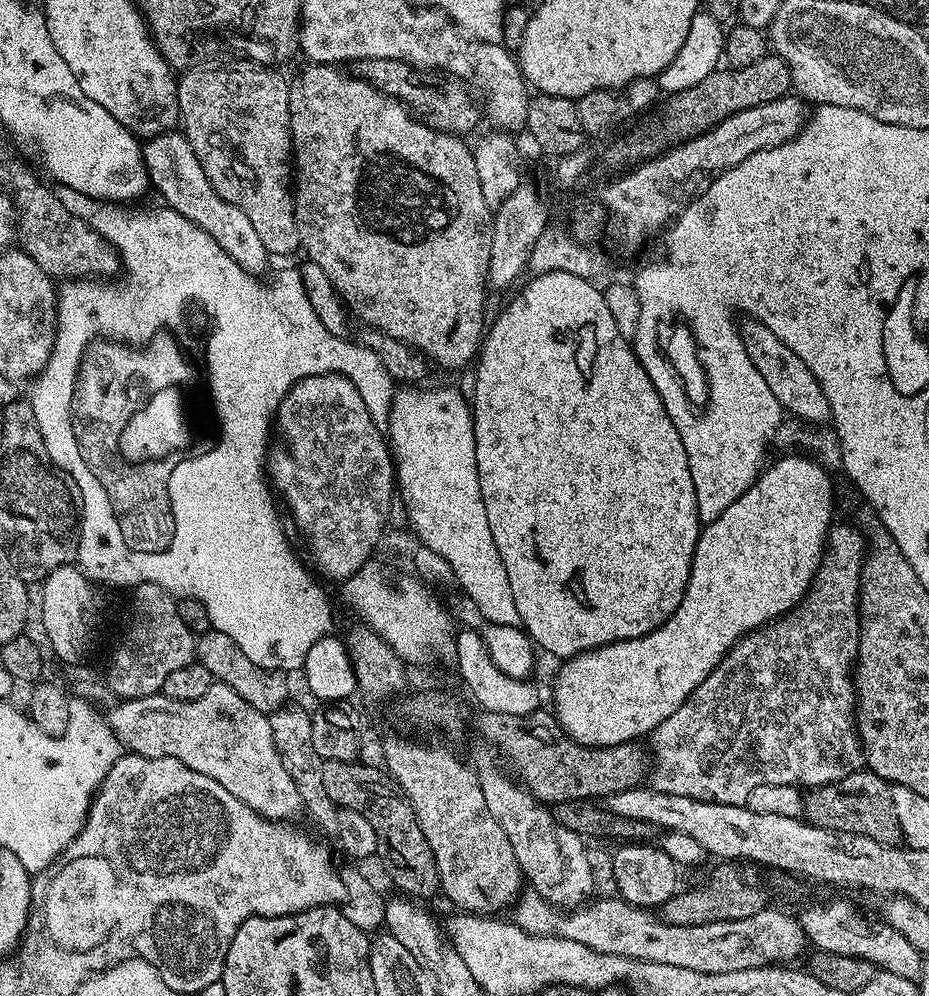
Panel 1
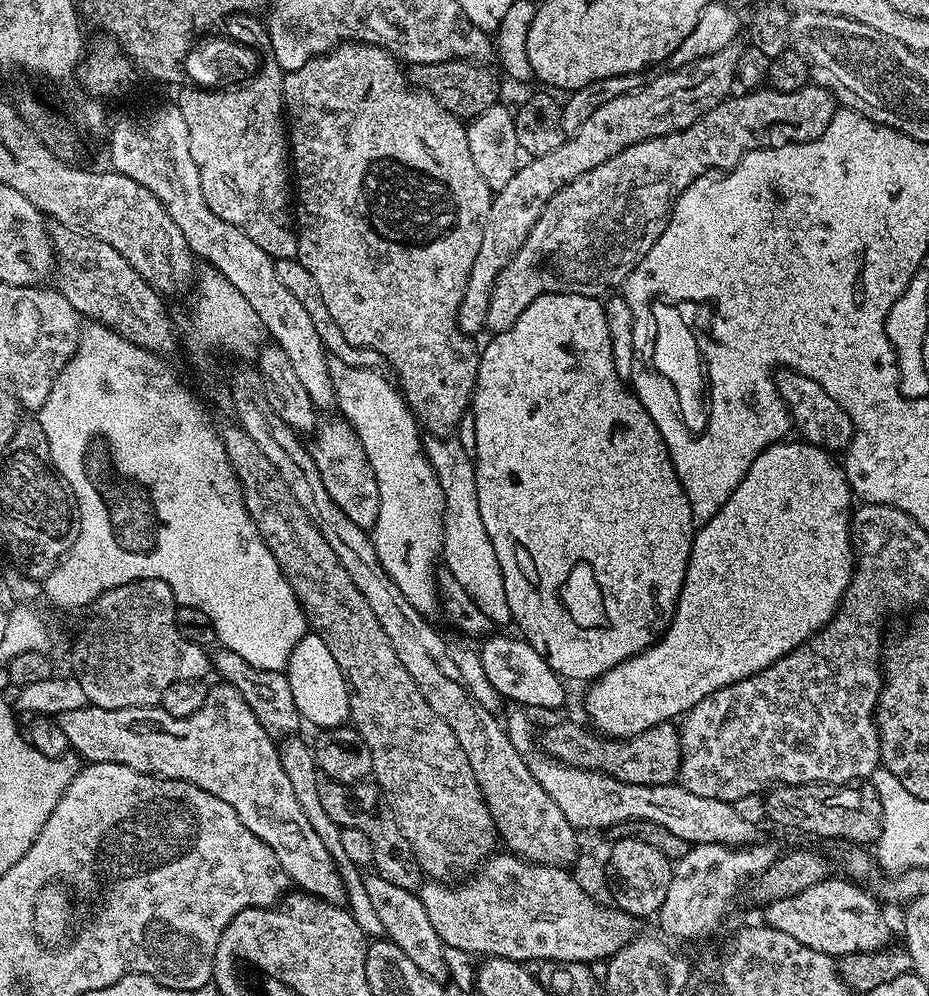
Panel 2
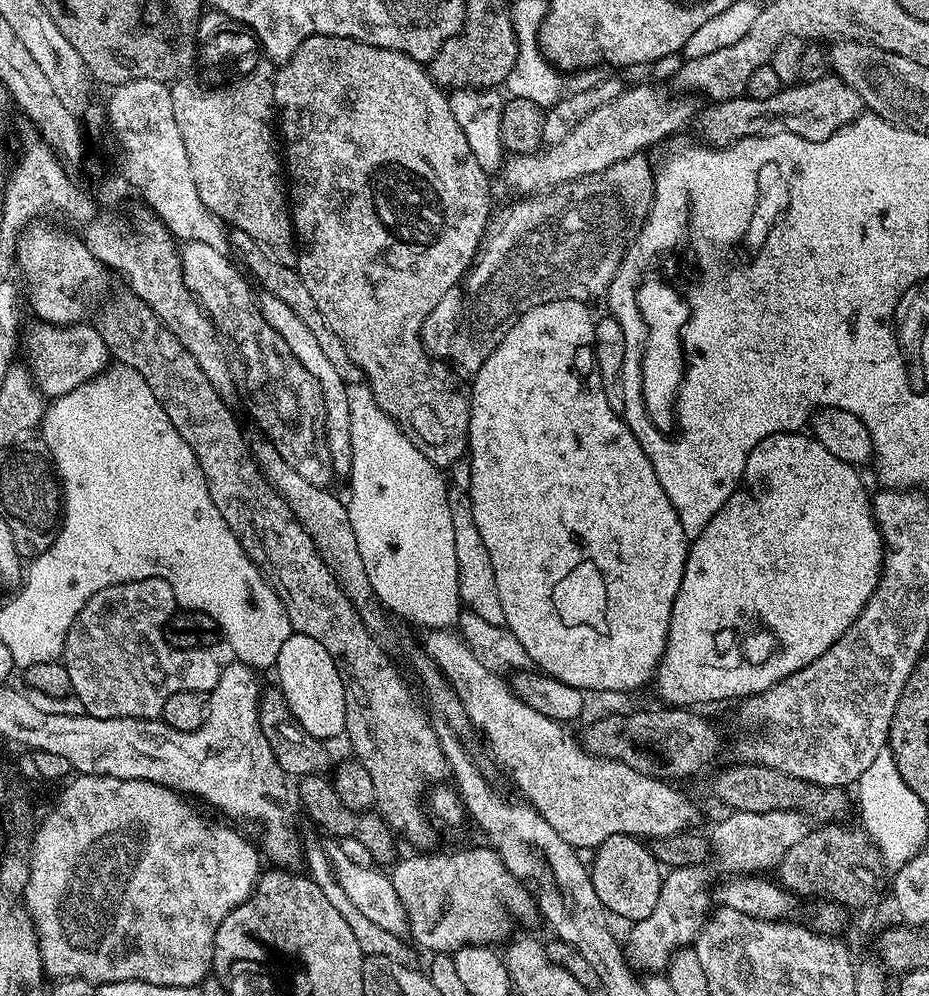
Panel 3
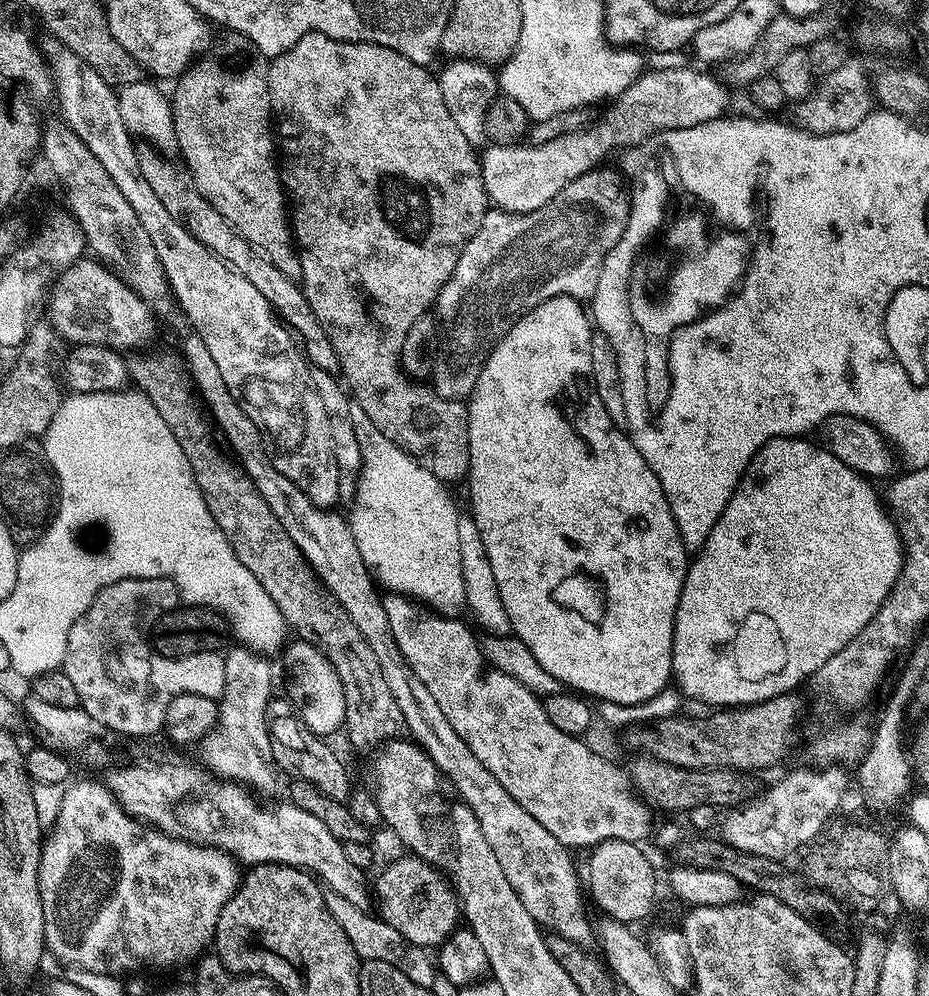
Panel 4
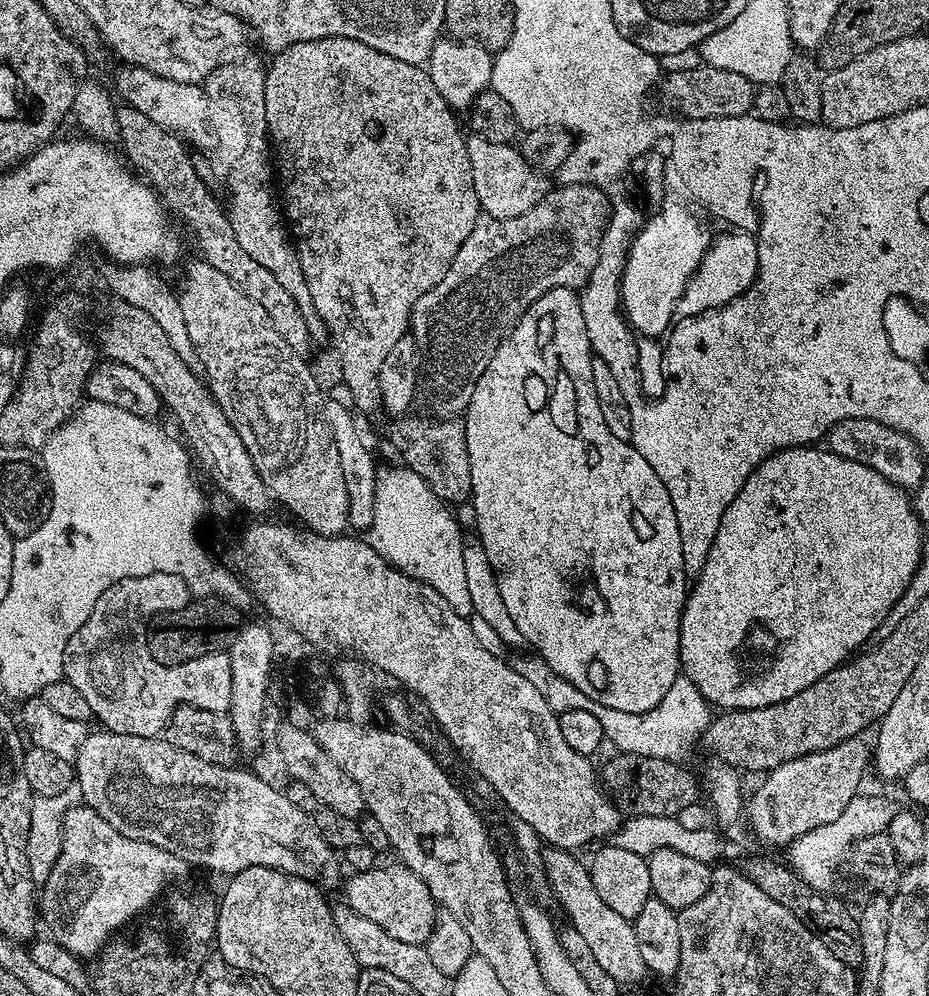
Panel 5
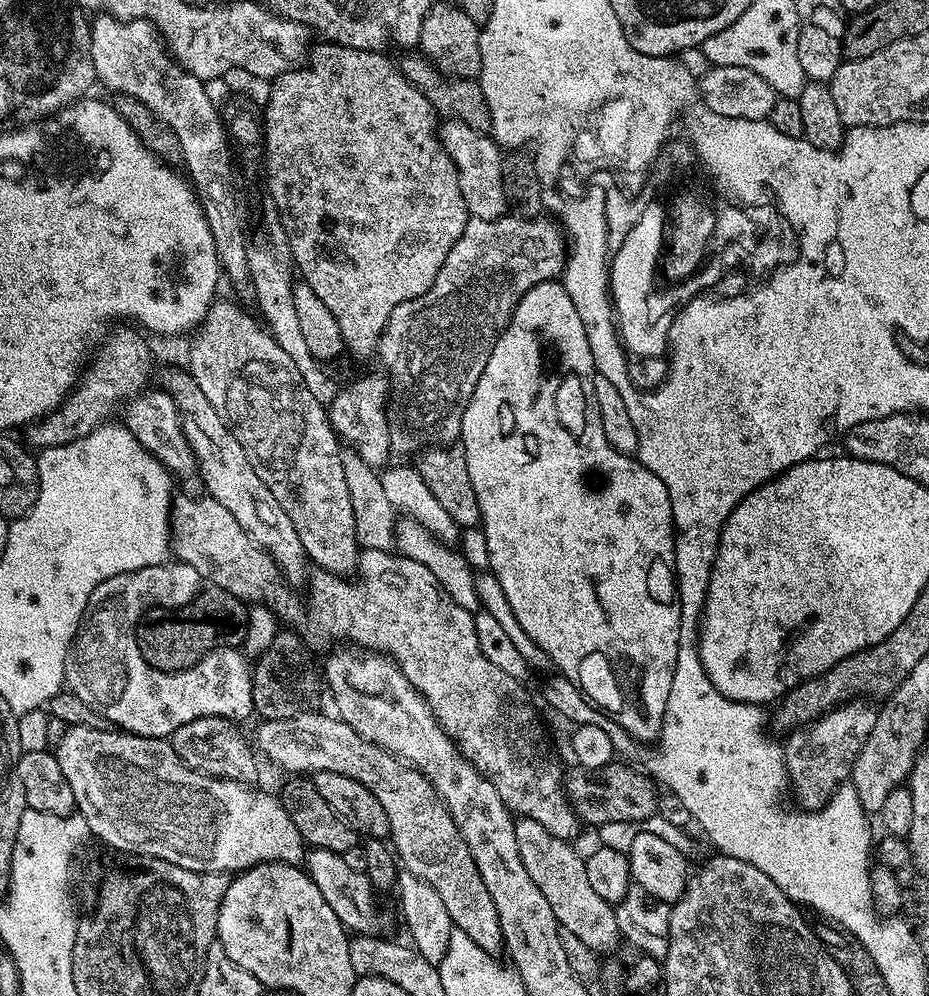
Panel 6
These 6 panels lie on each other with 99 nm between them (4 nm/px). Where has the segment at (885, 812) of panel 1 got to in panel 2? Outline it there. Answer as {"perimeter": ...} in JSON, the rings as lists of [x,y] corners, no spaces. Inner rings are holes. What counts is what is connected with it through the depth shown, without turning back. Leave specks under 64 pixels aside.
{"perimeter":[[[849,782],[839,786],[777,784],[767,789],[766,816],[769,821],[808,836],[825,836],[835,842],[861,846],[875,845],[882,830],[882,802],[878,802],[878,794],[870,782]]]}

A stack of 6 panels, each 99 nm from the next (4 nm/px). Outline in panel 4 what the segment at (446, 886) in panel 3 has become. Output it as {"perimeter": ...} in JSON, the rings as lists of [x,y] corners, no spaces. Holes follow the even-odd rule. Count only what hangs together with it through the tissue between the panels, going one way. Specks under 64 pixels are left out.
{"perimeter":[[[404,854],[401,860],[388,864],[374,880],[374,904],[380,907],[378,916],[398,930],[402,938],[424,949],[439,946],[446,939],[446,932],[440,929],[440,899],[444,896],[442,877],[431,864],[411,854]]]}

